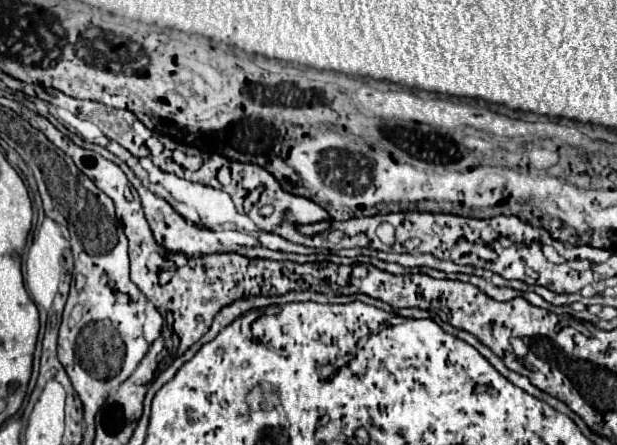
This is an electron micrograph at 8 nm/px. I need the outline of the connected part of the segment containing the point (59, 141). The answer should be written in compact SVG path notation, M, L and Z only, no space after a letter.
M34 114L30 120L32 120L32 124L38 130L44 130L46 138L50 136L48 140L52 144L56 144L68 156L72 156L72 160L76 162L76 166L78 166L80 172L84 172L104 194L108 194L114 200L116 214L118 214L118 204L122 202L122 198L118 198L118 196L124 196L124 190L130 186L130 182L124 176L124 172L114 162L108 162L100 154L76 146L66 134L62 134L58 128L54 128L46 118Z

